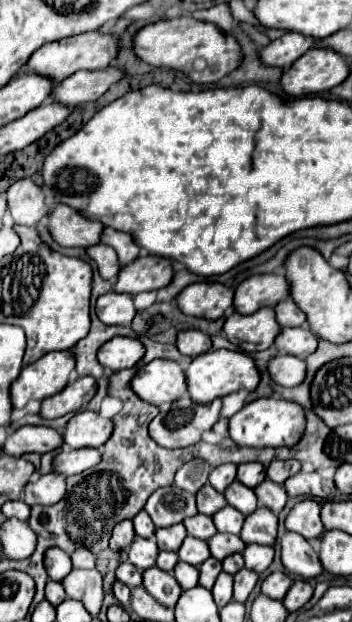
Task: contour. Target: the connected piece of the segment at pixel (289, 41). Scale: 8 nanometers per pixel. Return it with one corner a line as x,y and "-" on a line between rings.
286,33
280,39
272,41
266,49
262,49
262,61
274,67
288,67
314,45
314,37
306,37
302,33

